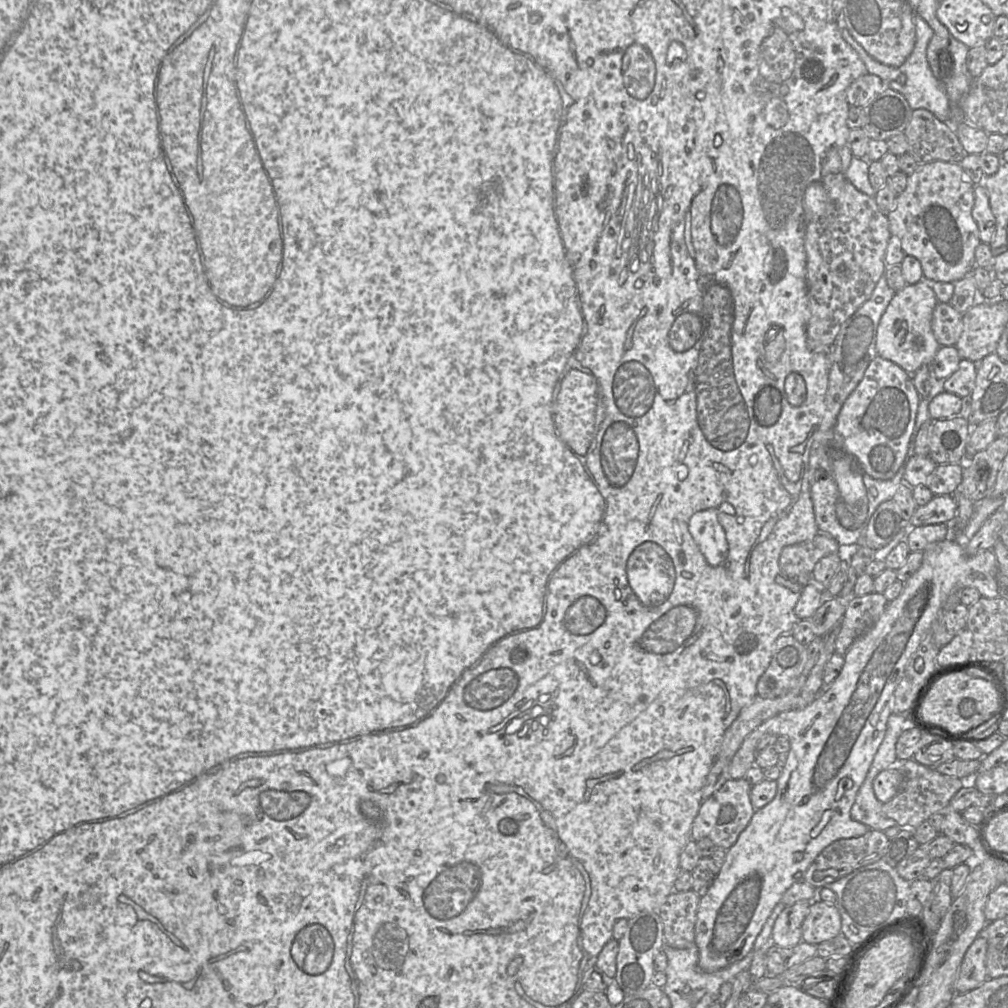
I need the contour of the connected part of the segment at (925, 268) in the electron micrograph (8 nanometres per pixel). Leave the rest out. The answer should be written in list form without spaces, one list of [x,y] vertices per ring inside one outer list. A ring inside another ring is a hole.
[[[933,161],[925,164],[918,164],[915,171],[908,175],[906,189],[896,197],[894,209],[887,215],[889,231],[891,235],[897,237],[901,243],[901,247],[905,255],[913,256],[919,260],[924,278],[926,280],[935,282],[955,283],[967,276],[971,270],[976,266],[975,251],[981,243],[979,238],[979,229],[975,220],[972,217],[972,208],[974,205],[974,187],[975,185],[966,178],[966,175],[959,165],[959,163],[950,163],[943,161]]]

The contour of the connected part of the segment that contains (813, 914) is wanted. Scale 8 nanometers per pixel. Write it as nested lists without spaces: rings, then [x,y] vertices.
[[[820,899],[810,902],[809,912],[802,924],[802,941],[818,945],[841,933],[841,915],[836,904]]]

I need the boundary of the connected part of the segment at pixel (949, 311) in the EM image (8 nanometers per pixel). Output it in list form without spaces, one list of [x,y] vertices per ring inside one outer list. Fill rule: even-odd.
[[[938,302],[932,318],[932,331],[942,346],[955,346],[962,331],[962,314],[949,303]]]

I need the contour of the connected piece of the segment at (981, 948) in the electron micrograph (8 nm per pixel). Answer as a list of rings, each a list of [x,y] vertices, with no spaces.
[[[978,936],[965,953],[955,982],[956,994],[978,988],[987,979],[987,940]]]

